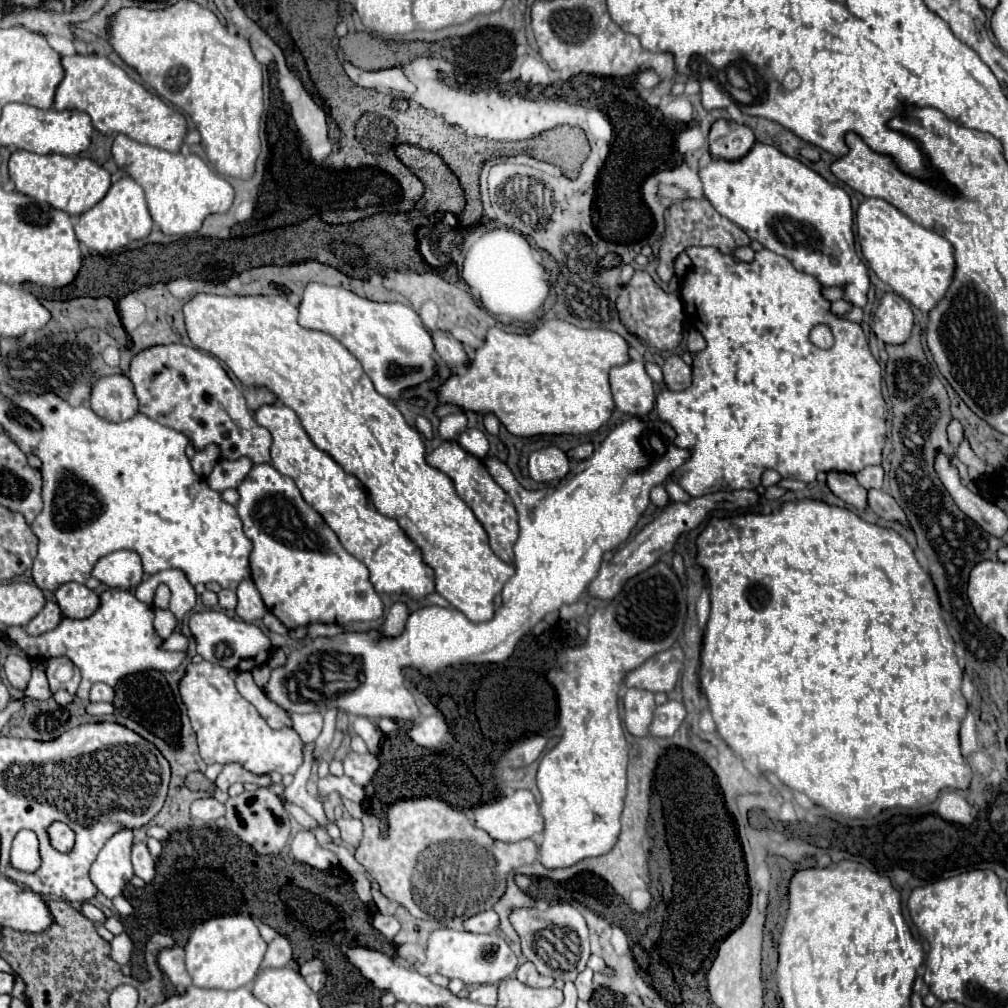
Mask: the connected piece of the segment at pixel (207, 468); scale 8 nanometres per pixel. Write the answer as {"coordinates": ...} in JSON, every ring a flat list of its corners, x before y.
{"coordinates":[[207,446,207,450,197,451,191,464,193,464,195,474,207,478,217,462,219,462,219,450,217,450,217,446]]}

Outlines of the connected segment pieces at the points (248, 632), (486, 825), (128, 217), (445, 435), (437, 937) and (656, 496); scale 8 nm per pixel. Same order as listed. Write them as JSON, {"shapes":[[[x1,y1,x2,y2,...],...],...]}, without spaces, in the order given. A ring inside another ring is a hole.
{"shapes":[[[219,610,195,612,189,618,189,628,197,642,197,654,201,654,203,660,219,664,223,668,239,670,239,672,253,670,253,668,265,664,271,656,271,642,255,624,247,624,239,618,235,620,235,618,227,616,225,612,219,612]],[[517,790,515,794,505,796,499,802,477,806,473,810,473,818,475,818,475,828,485,830,493,840,499,842,521,842,543,832,543,818,539,814,537,800,529,790]],[[129,176,113,182,101,202,97,202,91,210,87,210,75,218,75,234,77,234,79,242,83,242,87,248,93,248,97,252,111,252,111,250,123,248,129,242,149,236,151,228,153,228,153,220,147,210,145,192]],[[457,412,457,414,451,414,451,416,445,416,439,424,439,438,443,440,455,440,455,430,465,430,467,426,467,416]],[[441,928,435,930,429,936,427,952,423,962,415,962,413,966,423,976,441,974,447,978,459,978,467,986,479,986,479,984,497,984,503,978,509,978,517,970,517,956,511,952,507,942,501,936,495,934,473,934,465,930,451,930],[495,946,495,950,493,950],[485,956,491,956,493,960,485,960]],[[655,486,655,488,651,490,651,502,653,502,655,506,659,506,659,508,667,506,669,496,667,496,667,492,665,492,665,488,663,488,663,486]]]}

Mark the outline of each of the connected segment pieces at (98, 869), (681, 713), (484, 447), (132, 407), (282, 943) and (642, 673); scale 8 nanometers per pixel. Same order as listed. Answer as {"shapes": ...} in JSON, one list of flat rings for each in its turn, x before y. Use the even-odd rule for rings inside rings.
{"shapes":[[[129,828,119,830,105,842,97,860,89,868,91,882,107,898,119,896,133,878,131,844,133,844,133,832]],[[669,700,655,708,653,722,649,726,649,734,653,736,673,736,677,728,685,720,685,706,677,700]],[[475,428,465,430,463,434,459,434,457,442,459,442,469,454,475,454,479,460,483,460,485,454,487,454,487,450,489,450,489,442,487,442,485,434,483,434,481,430,475,430]],[[115,374,115,376,103,376,99,378,93,388,91,388,91,398,89,398,89,406,91,410,99,416,105,418,107,422,123,422,129,420,137,414,137,398,131,390,131,380,123,374]],[[277,936,267,948,261,970,265,970,265,968,283,968,289,962,291,962,291,944,285,936]],[[673,646,665,652,655,654,639,668,625,674,623,684,627,688,641,688,649,692,671,692,677,684,681,666,683,666,683,652,679,646]]]}

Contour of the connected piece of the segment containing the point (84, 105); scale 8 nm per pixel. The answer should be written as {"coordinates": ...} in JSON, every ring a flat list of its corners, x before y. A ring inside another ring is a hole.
{"coordinates":[[75,54,63,56,61,66,65,70,63,80,55,92,55,110,83,110,91,116,91,124,107,136,127,134,129,138,151,144,167,152,177,152,185,136,185,116,167,106,159,96,145,90,139,82,131,80,127,72,115,66,109,58,99,54]]}

